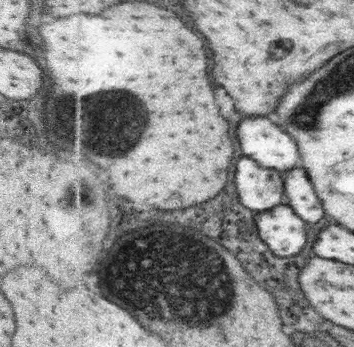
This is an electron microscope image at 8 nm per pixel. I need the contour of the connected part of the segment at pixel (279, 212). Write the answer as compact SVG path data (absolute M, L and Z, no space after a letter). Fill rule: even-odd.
M289 203L259 213L258 224L259 233L277 255L295 257L309 243L309 223L303 221Z

